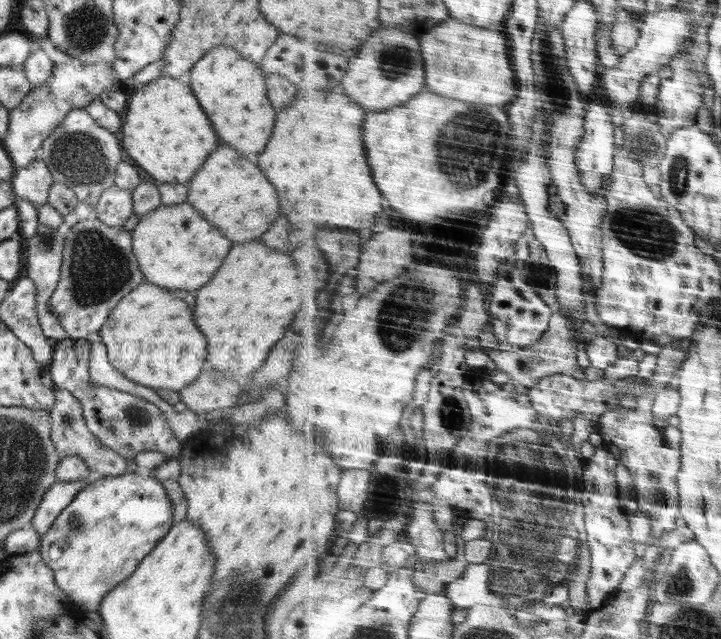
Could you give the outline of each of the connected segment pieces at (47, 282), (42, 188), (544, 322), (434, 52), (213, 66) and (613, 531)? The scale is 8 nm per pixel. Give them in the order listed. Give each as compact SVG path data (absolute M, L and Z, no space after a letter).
M38 225L34 236L28 239L26 276L36 285L36 310L39 323L44 336L47 336L51 341L59 341L68 337L67 332L62 328L59 320L54 316L54 313L51 312L49 305L50 297L55 291L61 277L64 243L65 235L57 231L57 229L44 225Z
M39 157L30 166L23 169L17 168L10 179L15 198L22 198L34 206L48 203L53 183L53 176Z
M502 264L490 306L498 339L506 340L514 346L532 346L550 328L555 311L555 308L550 306L527 280L524 280L522 270L518 270L514 264Z
M450 18L421 36L421 43L427 70L425 91L466 102L503 107L508 107L518 98L520 82L506 31Z
M229 46L210 49L189 70L188 83L198 98L208 120L214 122L222 144L236 148L240 154L260 154L268 144L275 123L275 110L267 97L266 76L258 63L244 60Z
M600 446L585 465L585 529L593 558L593 571L588 581L592 610L602 609L606 605L611 592L622 584L626 572L636 562L635 540L630 529L630 520L628 520L630 515L624 514L624 510L620 506L620 484L616 478L618 464L614 453Z

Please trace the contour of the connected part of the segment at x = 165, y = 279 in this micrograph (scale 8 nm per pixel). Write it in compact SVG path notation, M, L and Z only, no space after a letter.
M188 202L158 206L140 217L131 231L132 248L144 281L168 290L198 290L224 262L230 240L210 224Z

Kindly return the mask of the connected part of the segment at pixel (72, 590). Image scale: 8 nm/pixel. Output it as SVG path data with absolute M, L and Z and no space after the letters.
M125 472L118 476L95 476L83 486L72 502L58 515L41 536L39 553L54 573L57 587L67 596L74 611L100 610L101 600L117 584L128 578L138 563L160 542L173 525L174 507L166 489L155 477Z

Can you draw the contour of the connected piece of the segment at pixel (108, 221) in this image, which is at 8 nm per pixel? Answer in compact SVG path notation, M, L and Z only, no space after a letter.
M115 184L104 190L95 208L96 216L106 226L123 226L133 213L133 192L118 189Z

